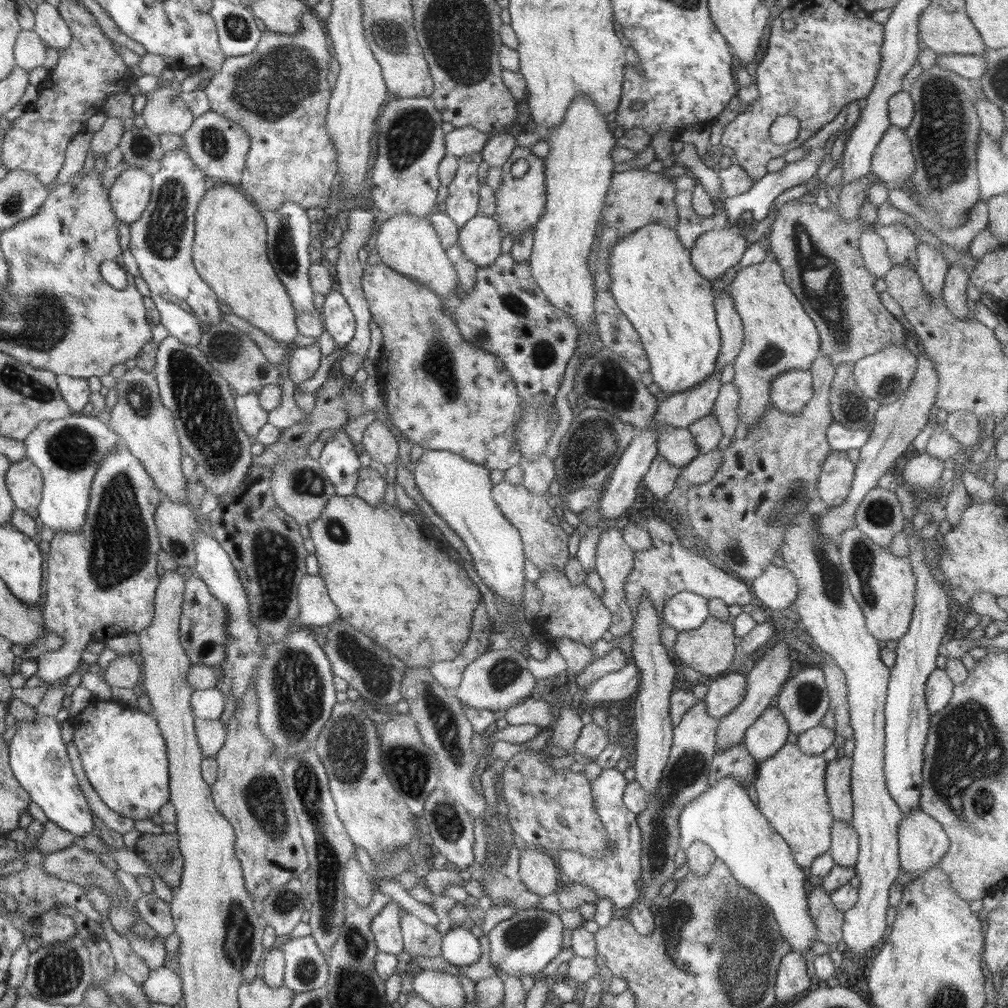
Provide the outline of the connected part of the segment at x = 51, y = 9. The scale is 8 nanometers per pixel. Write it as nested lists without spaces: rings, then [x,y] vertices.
[[[46,2],[33,5],[36,24],[33,32],[38,35],[47,47],[62,50],[71,42],[72,36],[55,6]]]

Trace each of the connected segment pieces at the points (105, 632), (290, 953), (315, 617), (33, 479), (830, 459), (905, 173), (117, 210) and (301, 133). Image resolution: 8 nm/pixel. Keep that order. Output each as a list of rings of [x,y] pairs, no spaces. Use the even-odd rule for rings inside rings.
[[[123,444],[112,449],[100,462],[100,468],[91,484],[90,504],[80,534],[54,532],[54,537],[49,542],[50,552],[45,555],[48,577],[42,614],[47,628],[61,636],[64,643],[60,649],[36,658],[36,674],[47,686],[70,676],[79,667],[82,651],[90,641],[102,641],[107,637],[128,633],[138,635],[152,622],[155,613],[155,592],[160,580],[157,556],[161,551],[154,514],[159,506],[161,494],[148,472],[144,470],[144,466],[141,466]]]
[[[290,938],[281,946],[285,959],[283,984],[294,993],[306,993],[326,986],[327,958],[322,955],[314,938]]]
[[[309,573],[302,578],[298,594],[299,618],[301,624],[327,629],[340,620],[337,606],[329,597],[324,580]]]
[[[26,457],[11,464],[5,483],[15,507],[37,518],[43,494],[42,472]]]
[[[834,451],[825,459],[817,481],[817,496],[823,507],[836,508],[844,504],[850,494],[855,465],[846,451]]]
[[[891,124],[873,152],[871,172],[882,183],[901,183],[911,178],[915,168],[911,142],[905,129]]]
[[[127,169],[115,178],[109,201],[118,220],[130,224],[142,216],[151,197],[152,177],[144,169]]]
[[[306,14],[302,16],[302,30],[298,34],[292,36],[285,36],[284,34],[266,30],[262,32],[261,39],[257,44],[257,49],[250,54],[237,57],[226,57],[221,71],[214,74],[210,79],[210,84],[206,86],[203,91],[212,111],[218,114],[223,114],[226,118],[232,119],[244,128],[248,133],[250,146],[246,157],[245,170],[241,178],[239,189],[255,204],[260,210],[278,210],[281,204],[285,202],[295,202],[304,210],[308,208],[326,208],[335,194],[335,183],[338,179],[337,174],[337,150],[333,145],[332,139],[329,137],[326,128],[326,115],[328,112],[329,101],[331,96],[331,89],[327,82],[327,74],[329,71],[329,64],[331,61],[331,53],[329,50],[329,40],[327,40],[326,30],[318,22],[316,14]]]

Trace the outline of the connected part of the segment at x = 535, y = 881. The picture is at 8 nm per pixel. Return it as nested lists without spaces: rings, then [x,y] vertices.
[[[526,848],[519,856],[519,875],[525,887],[541,897],[555,892],[558,886],[558,866],[551,853]]]

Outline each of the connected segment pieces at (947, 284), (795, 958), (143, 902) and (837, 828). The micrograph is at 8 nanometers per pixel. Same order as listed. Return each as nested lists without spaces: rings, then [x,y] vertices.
[[[954,262],[950,264],[945,276],[942,297],[952,314],[959,319],[973,316],[968,314],[968,307],[966,307],[968,283],[969,274],[964,265]]]
[[[788,952],[780,961],[775,996],[782,1003],[792,1000],[797,994],[802,994],[811,986],[811,978],[807,974],[806,957],[798,952]]]
[[[143,893],[135,902],[134,908],[140,912],[140,918],[160,937],[165,938],[175,933],[171,908],[156,893]]]
[[[833,821],[829,853],[836,865],[854,867],[859,853],[859,836],[850,823]]]

